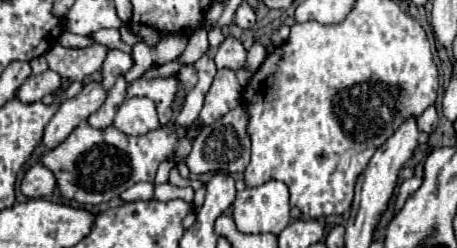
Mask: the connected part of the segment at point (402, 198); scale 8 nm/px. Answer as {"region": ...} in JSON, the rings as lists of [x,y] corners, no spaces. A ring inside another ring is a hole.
{"region":[[[411,177],[411,179],[405,179],[401,185],[399,185],[399,193],[397,193],[397,201],[395,201],[395,213],[401,211],[401,207],[405,205],[409,193],[413,193],[413,189],[419,189],[421,185],[421,179],[419,177]]]}

